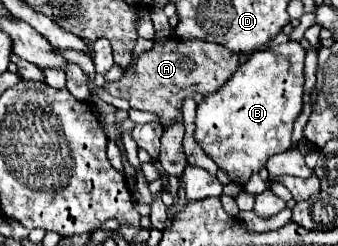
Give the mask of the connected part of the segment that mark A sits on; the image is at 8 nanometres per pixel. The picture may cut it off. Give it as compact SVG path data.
M170 37L162 43L160 41L154 41L154 43L156 45L150 51L146 51L138 57L136 65L131 70L124 71L125 73L119 81L106 82L105 90L114 97L126 99L130 103L130 107L134 107L134 109L154 113L164 127L170 127L180 119L180 109L182 109L184 99L194 97L196 93L200 93L204 97L216 93L216 89L220 89L238 69L238 57L234 57L234 53L230 53L226 47L216 45L216 43L208 43L202 39L180 39L180 37Z

